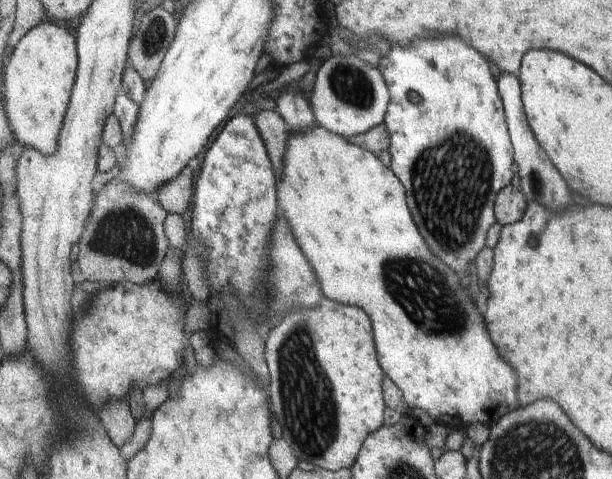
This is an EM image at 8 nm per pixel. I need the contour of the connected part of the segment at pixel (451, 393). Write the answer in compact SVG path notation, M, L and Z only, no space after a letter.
M319 124L315 128L305 130L305 132L290 130L287 142L283 170L278 174L278 204L287 220L290 221L299 246L311 261L315 272L318 273L324 296L335 302L362 308L367 313L370 318L370 326L373 329L374 348L379 368L383 370L385 378L389 378L399 389L401 403L409 409L422 410L435 423L442 419L449 419L460 423L461 427L479 422L479 424L489 428L496 420L499 420L500 416L515 411L518 408L517 398L515 398L517 380L515 380L513 368L505 360L499 358L493 344L489 342L485 323L481 318L483 312L478 310L479 308L476 307L475 303L472 304L467 290L462 289L458 284L460 274L453 272L449 266L445 266L442 260L437 260L437 256L433 256L429 252L429 248L425 246L425 242L419 236L419 232L417 232L417 228L409 216L409 210L405 206L405 190L399 184L399 180L393 176L391 170L387 170L367 149L353 144L346 137L335 134Z

